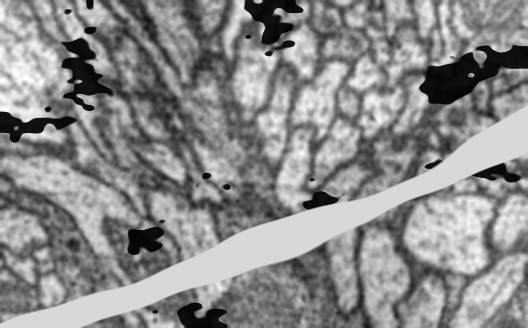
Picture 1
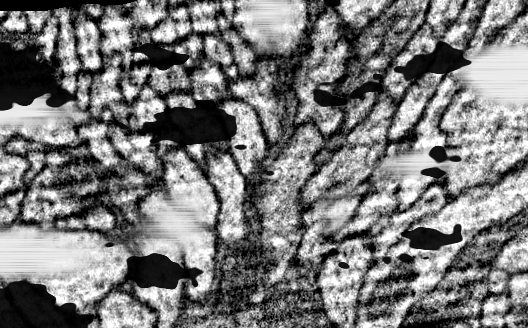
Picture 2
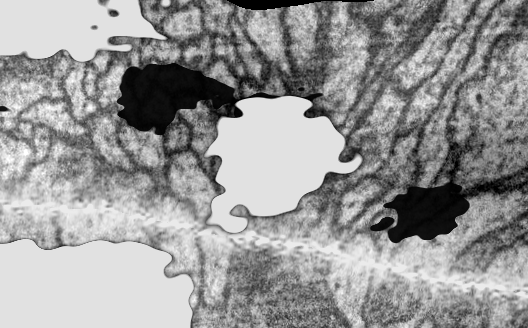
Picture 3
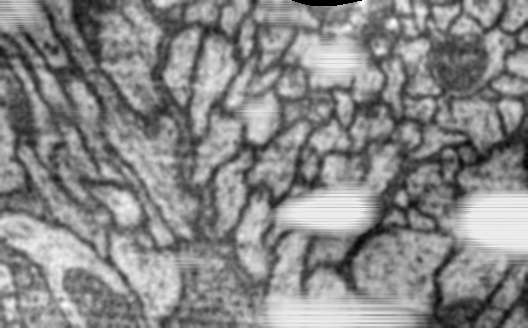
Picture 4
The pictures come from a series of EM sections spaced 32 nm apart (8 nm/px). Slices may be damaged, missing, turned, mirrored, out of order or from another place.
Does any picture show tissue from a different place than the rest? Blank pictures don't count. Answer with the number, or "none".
none

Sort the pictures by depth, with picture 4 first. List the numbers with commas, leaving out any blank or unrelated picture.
4, 1, 3, 2

